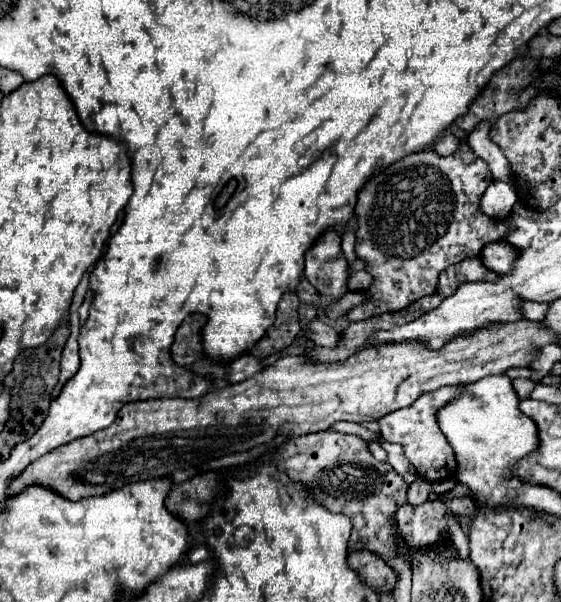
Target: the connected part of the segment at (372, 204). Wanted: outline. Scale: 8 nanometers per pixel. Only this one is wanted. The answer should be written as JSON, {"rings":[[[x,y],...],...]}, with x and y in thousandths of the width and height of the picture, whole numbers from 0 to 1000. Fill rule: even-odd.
{"rings":[[[822,233],[815,252],[800,259],[783,259],[772,249],[750,249],[693,272],[676,289],[661,292],[640,316],[640,329],[633,339],[633,422],[640,432],[651,435],[651,452],[665,458],[665,472],[651,482],[654,498],[643,508],[633,508],[619,518],[619,532],[640,535],[686,518],[711,518],[729,512],[747,495],[779,485],[783,455],[793,445],[829,429],[854,425],[857,412],[872,402],[897,399],[904,379],[897,379],[889,365],[879,365],[854,349],[857,326],[879,299],[882,296],[868,269],[847,259],[832,233]]]}

